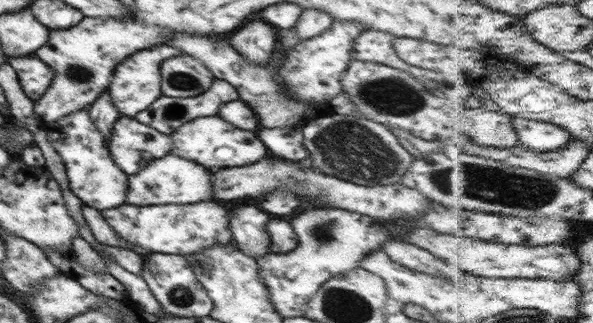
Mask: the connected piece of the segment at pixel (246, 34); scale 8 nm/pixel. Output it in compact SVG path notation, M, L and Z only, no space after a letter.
M254 16L252 22L248 22L230 38L230 42L252 64L268 64L276 46L277 31L270 23Z

